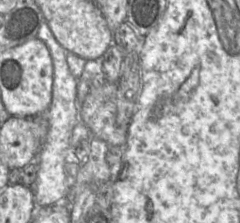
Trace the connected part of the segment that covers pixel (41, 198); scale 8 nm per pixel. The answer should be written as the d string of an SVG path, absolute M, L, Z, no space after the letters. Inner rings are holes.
M46 21L41 24L37 38L43 41L50 51L54 74L52 101L46 113L49 121L49 131L46 141L38 154L37 164L39 168L37 179L28 187L34 192L37 207L45 207L56 203L68 202L70 179L65 169L66 155L73 129L80 120L78 121L77 105L78 79L72 75L68 67L67 51L56 40Z

